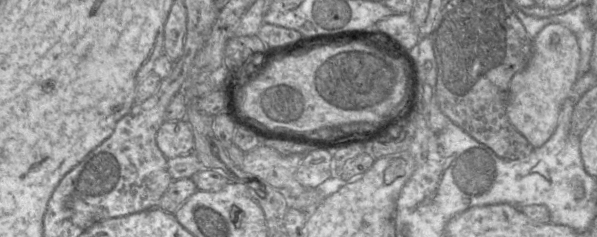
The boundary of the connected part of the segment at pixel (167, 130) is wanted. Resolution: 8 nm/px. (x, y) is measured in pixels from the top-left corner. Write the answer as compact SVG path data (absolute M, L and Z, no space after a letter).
M186 119L164 121L158 129L156 143L167 158L189 154L194 148L194 136Z

